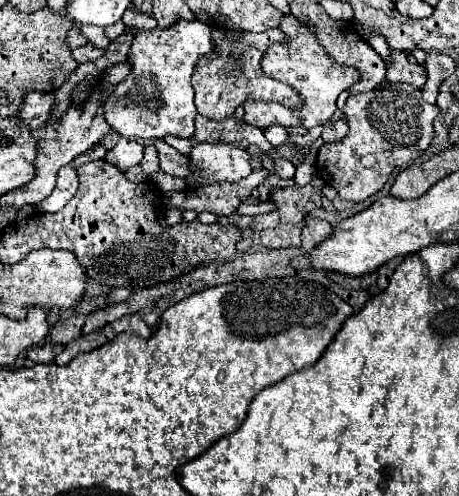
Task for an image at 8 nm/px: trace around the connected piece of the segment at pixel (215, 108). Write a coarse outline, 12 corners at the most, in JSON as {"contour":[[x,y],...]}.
{"contour":[[237,30],[201,58],[195,106],[225,120],[247,100],[303,106],[295,88],[263,76],[261,50]]}

